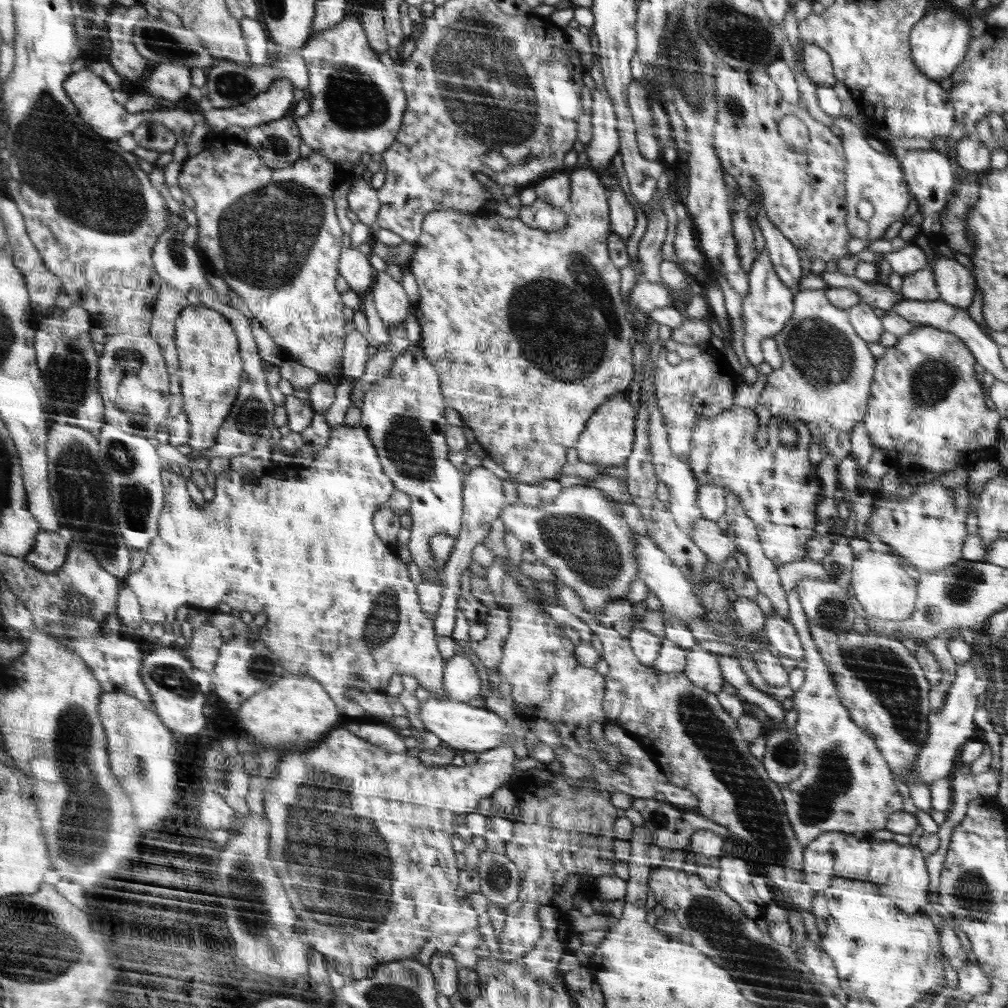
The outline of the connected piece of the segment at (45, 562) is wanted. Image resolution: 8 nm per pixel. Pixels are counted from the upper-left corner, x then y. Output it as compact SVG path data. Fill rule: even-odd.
M43 529L34 550L25 559L44 572L57 573L67 564L71 547L58 532Z

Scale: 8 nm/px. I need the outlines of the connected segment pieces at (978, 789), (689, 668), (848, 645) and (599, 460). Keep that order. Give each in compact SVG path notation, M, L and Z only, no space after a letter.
M992 767L987 772L970 774L970 776L962 776L958 771L953 772L952 808L947 813L945 822L939 826L937 831L939 848L928 856L928 872L932 872L932 896L929 896L929 902L933 907L939 902L937 892L940 885L939 878L946 854L948 854L954 827L964 819L970 800L978 797L998 798L1001 779L1001 770L998 771Z
M697 647L688 649L685 665L683 673L700 688L706 689L707 692L714 695L722 691L725 678L717 653L706 652Z
M808 621L810 635L818 645L820 656L830 668L835 681L835 688L844 706L847 706L852 719L860 728L867 729L871 733L874 744L880 749L882 756L887 759L891 771L902 777L906 777L909 782L910 798L917 806L918 810L924 810L932 814L931 807L931 787L917 780L913 776L915 760L919 758L919 752L926 746L928 740L928 730L930 723L930 695L931 685L926 677L924 668L919 664L918 658L911 653L903 641L881 634L858 634L851 631L846 633L832 632L828 629L822 629L820 626L814 626Z
M624 395L611 397L604 403L604 408L596 410L592 416L592 424L588 424L588 432L580 437L580 444L575 444L579 460L594 465L619 466L627 462L634 448L634 408Z

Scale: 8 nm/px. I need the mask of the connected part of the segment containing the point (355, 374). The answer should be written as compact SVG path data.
M357 329L348 333L348 338L348 342L345 343L343 348L341 374L345 378L349 378L353 385L354 382L364 375L367 360L370 357L366 353L369 344Z

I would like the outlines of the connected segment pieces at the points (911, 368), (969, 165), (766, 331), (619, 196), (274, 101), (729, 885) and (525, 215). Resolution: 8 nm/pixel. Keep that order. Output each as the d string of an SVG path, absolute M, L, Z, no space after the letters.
M915 325L914 330L906 336L899 337L898 343L893 347L888 347L882 358L876 359L876 384L871 384L872 404L868 404L867 415L863 418L866 430L875 449L882 449L882 454L897 464L919 464L925 471L932 473L945 473L954 470L955 467L961 465L968 469L976 460L986 460L994 455L994 450L998 446L998 420L1001 419L1000 413L996 414L994 410L990 410L984 404L982 392L980 392L980 382L974 376L974 353L967 348L962 337L958 337L955 333L944 332L943 329L932 328L926 325Z
M970 136L956 142L953 153L956 155L957 165L969 174L990 166L990 150Z
M764 249L762 255L755 257L750 277L750 291L746 296L741 296L742 320L744 320L744 352L747 360L754 368L764 362L760 342L768 336L778 334L784 324L790 320L794 310L794 291L790 290L776 274L769 254Z
M619 184L610 189L610 218L611 229L624 241L634 232L636 225L636 212L630 205L622 187Z
M282 78L272 82L268 90L259 92L243 106L214 108L206 112L206 121L212 127L212 132L218 134L225 134L225 130L230 126L239 126L245 130L262 127L264 124L284 119L284 114L290 110L292 102L292 84L290 80Z
M722 856L717 864L720 867L719 887L723 889L732 900L739 901L750 920L763 918L766 904L756 896L750 870L744 859L738 857Z
M538 198L530 206L521 206L519 210L519 220L531 228L560 231L566 227L566 212Z

